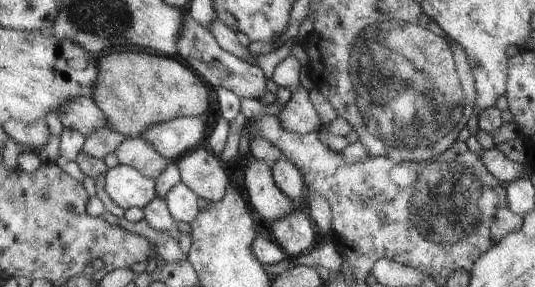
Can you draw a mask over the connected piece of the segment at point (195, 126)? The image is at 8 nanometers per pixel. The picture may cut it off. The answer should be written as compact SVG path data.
M181 116L151 125L139 137L150 141L163 157L177 160L196 149L199 142L204 141L203 135L205 135L204 117Z

